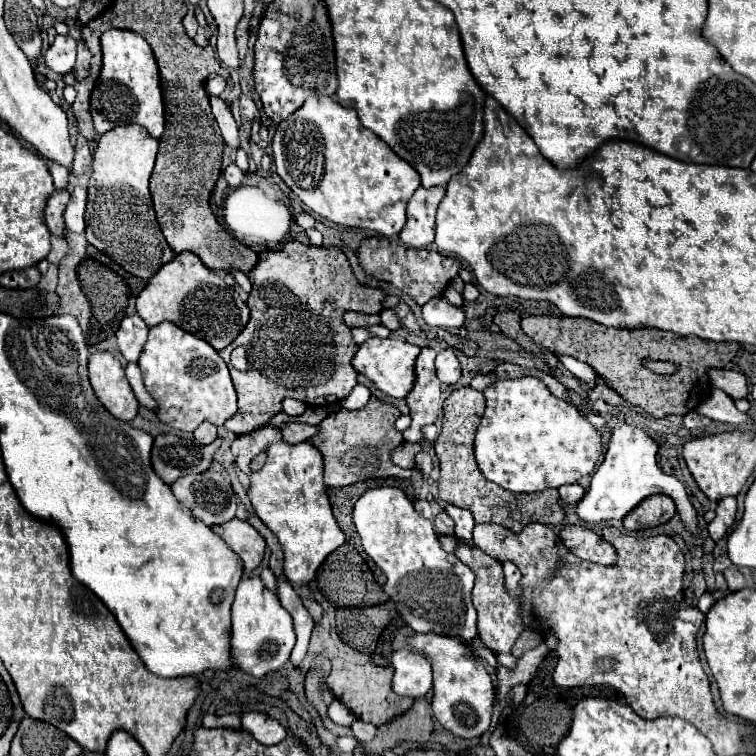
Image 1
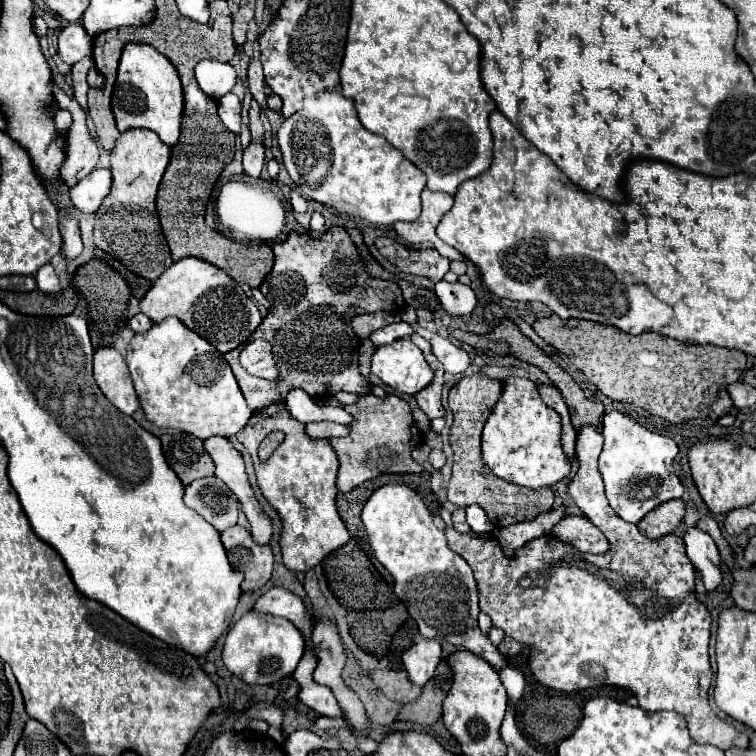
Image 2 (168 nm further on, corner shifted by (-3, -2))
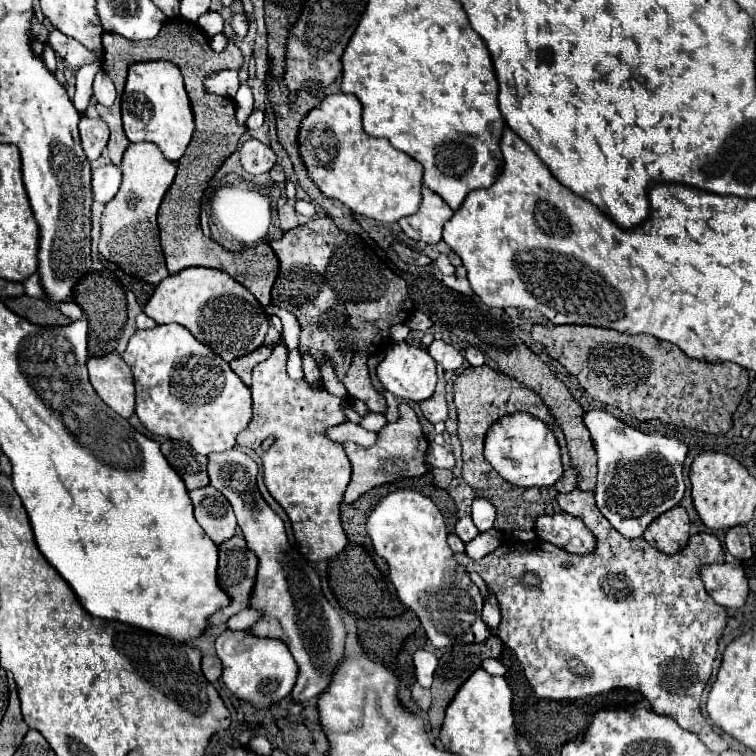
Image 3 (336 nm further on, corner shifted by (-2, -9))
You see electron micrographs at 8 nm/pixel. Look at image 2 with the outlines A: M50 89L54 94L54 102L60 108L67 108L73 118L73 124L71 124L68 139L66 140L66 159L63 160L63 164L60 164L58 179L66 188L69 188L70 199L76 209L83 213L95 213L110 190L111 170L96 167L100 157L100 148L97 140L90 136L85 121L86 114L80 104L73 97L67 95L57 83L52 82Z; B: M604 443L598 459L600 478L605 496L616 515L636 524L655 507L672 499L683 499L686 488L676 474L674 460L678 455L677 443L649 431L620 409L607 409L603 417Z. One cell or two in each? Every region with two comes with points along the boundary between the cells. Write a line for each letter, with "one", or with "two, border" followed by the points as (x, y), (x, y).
A: two, border (96, 168), (88, 172), (69, 189)
B: one

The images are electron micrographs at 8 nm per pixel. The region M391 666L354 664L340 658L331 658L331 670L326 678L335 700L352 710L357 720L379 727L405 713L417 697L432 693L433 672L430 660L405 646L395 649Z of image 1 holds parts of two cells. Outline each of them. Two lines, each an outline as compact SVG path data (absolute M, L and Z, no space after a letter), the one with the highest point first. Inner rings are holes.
M405 646L395 649L391 656L392 689L397 696L417 697L432 693L433 672L430 660Z
M331 658L331 670L326 678L328 688L335 700L342 701L352 710L357 720L379 727L383 723L405 713L412 706L413 699L397 696L392 689L393 667L375 664L354 664L340 658Z

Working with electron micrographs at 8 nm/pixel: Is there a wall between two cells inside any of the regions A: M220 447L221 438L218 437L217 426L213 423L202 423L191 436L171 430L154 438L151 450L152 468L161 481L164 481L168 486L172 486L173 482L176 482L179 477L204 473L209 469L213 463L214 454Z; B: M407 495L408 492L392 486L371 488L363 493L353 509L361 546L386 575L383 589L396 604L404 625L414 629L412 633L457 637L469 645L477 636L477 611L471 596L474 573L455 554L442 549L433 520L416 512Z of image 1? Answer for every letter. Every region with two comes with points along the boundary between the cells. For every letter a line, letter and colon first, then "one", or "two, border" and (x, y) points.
A: two, border (191, 435), (197, 442), (204, 445), (218, 438)
B: one

